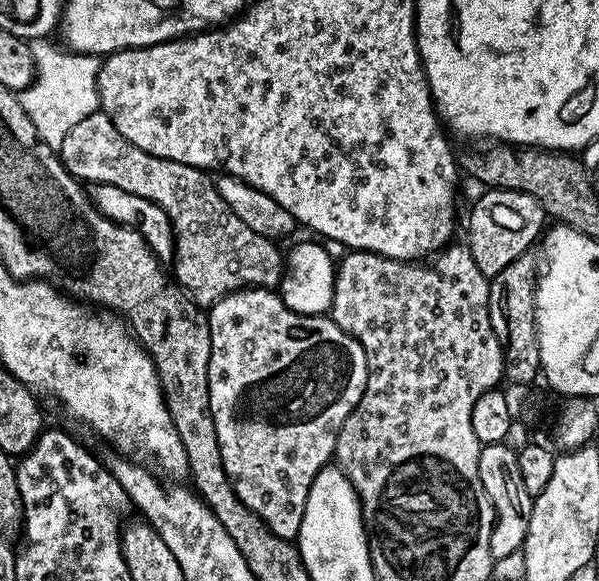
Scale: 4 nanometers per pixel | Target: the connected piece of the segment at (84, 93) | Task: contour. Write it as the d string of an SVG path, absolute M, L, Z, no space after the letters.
M43 38L29 41L34 59L34 80L27 88L17 93L24 114L36 126L36 134L45 144L58 150L72 126L81 119L88 118L99 111L97 56L88 56L85 52L72 52L65 47L53 44L53 39Z

